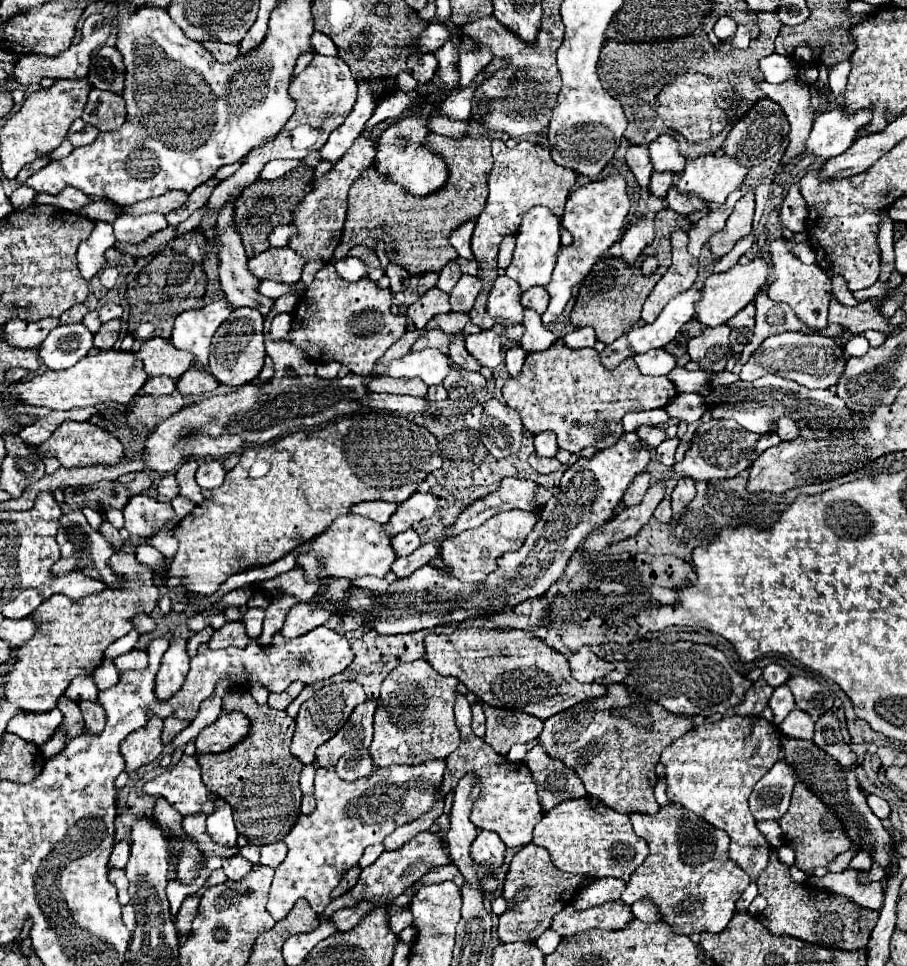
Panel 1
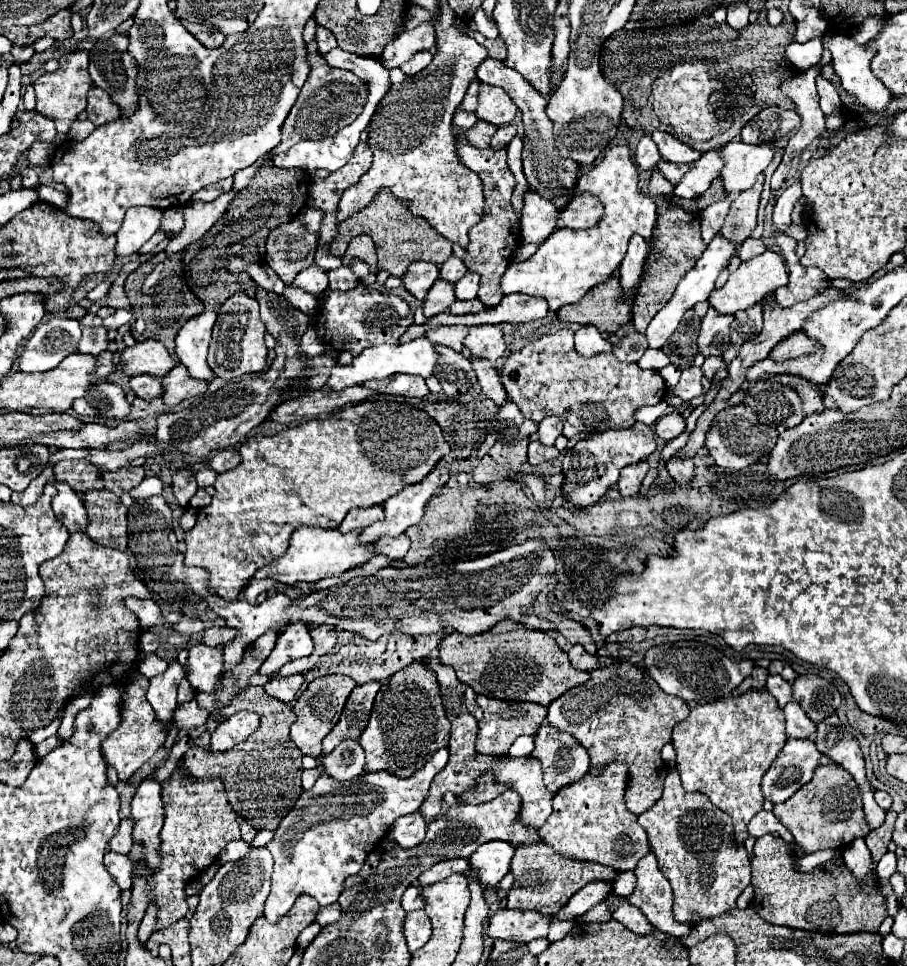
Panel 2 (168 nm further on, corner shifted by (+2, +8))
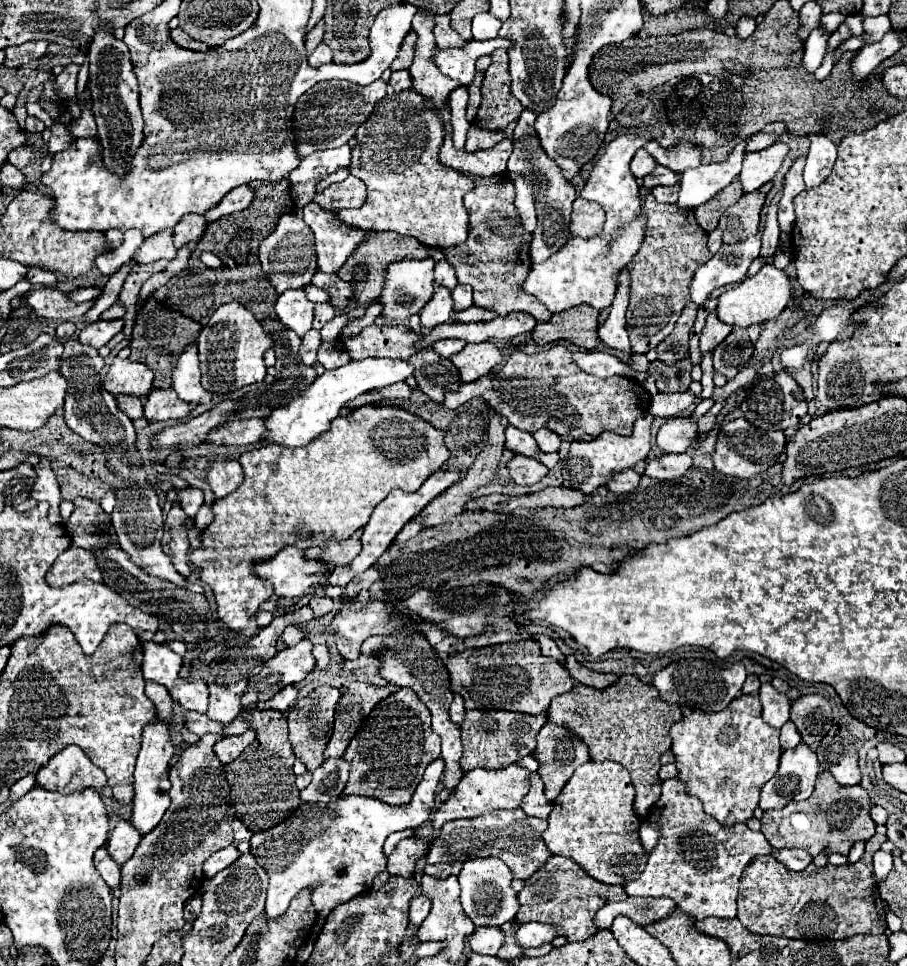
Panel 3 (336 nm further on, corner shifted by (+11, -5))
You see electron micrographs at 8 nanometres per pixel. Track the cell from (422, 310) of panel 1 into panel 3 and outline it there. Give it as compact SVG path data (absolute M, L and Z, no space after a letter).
M439 286L437 292L433 294L433 298L427 302L427 306L421 312L421 326L425 328L435 328L439 324L449 322L453 314L453 298L451 298L451 290Z

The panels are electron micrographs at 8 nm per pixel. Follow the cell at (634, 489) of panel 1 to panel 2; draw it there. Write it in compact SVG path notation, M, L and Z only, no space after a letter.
M640 461L636 465L628 465L620 471L620 479L618 479L618 491L624 497L632 497L640 491L640 483L646 477L649 471L649 464L646 461Z

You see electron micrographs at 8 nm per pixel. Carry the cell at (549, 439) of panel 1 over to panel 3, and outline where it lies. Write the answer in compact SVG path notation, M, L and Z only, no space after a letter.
M541 428L541 430L537 430L533 436L535 436L535 440L537 440L541 452L557 452L557 450L559 450L561 438L559 438L553 430Z

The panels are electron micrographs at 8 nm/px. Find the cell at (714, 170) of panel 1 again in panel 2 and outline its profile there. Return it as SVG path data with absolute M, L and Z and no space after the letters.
M742 141L726 143L720 149L720 159L724 161L720 179L726 193L736 195L752 187L758 173L766 169L772 157L774 157L774 145L746 145Z

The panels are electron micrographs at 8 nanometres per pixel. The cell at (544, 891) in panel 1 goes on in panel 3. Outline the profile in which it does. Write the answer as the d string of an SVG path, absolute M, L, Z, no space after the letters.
M551 856L547 864L535 872L519 892L519 912L515 920L523 922L543 922L555 926L559 936L565 936L569 942L587 940L597 932L595 926L595 912L609 902L627 900L623 886L607 886L591 878L573 858L565 856Z

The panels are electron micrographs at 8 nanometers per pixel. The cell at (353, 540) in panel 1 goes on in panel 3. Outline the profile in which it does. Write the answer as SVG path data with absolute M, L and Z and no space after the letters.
M287 546L271 556L269 560L255 564L259 578L271 580L275 596L279 598L301 598L307 588L323 584L327 580L327 566L317 560L303 560L303 550Z

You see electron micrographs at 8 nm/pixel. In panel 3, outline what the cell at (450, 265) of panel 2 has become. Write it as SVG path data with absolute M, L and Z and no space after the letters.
M441 260L435 264L435 282L439 286L445 286L449 290L453 290L457 286L457 276L455 276L455 270L453 266L447 262L447 260Z

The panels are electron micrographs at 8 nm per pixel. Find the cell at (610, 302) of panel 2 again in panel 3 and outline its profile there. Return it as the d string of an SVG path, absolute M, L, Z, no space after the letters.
M587 304L555 314L549 322L537 322L533 328L533 342L537 346L553 344L557 340L567 340L581 348L595 348L601 340L597 336L599 312Z

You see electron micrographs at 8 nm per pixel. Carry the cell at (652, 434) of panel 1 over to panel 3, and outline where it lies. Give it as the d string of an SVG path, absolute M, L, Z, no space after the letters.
M675 416L669 418L657 432L657 446L663 452L687 452L689 448L697 446L699 430L697 422L693 422L689 416Z

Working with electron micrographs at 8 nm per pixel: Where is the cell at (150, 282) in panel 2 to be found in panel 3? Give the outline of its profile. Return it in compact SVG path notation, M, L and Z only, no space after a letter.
M149 298L137 312L133 338L129 342L131 346L131 362L143 362L155 372L153 388L171 388L171 372L177 364L177 358L187 348L187 344L195 342L201 332L201 324L195 320L179 316L179 312L171 312L169 308L163 308L155 298Z

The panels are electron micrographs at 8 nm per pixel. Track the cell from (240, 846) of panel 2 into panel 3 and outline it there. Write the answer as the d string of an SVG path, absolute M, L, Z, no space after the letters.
M235 844L223 848L223 850L217 850L215 854L211 854L211 858L205 860L203 864L203 872L207 878L213 878L217 872L221 872L223 868L227 868L229 864L233 864L237 858L239 858L239 850L235 848Z

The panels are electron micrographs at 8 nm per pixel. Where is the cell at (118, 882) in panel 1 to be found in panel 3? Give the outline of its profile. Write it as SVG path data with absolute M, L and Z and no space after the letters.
M107 846L97 848L97 852L95 852L95 866L97 866L99 874L101 874L103 880L109 884L111 890L119 888L119 878L121 878L121 874L119 874L119 864L109 856Z

